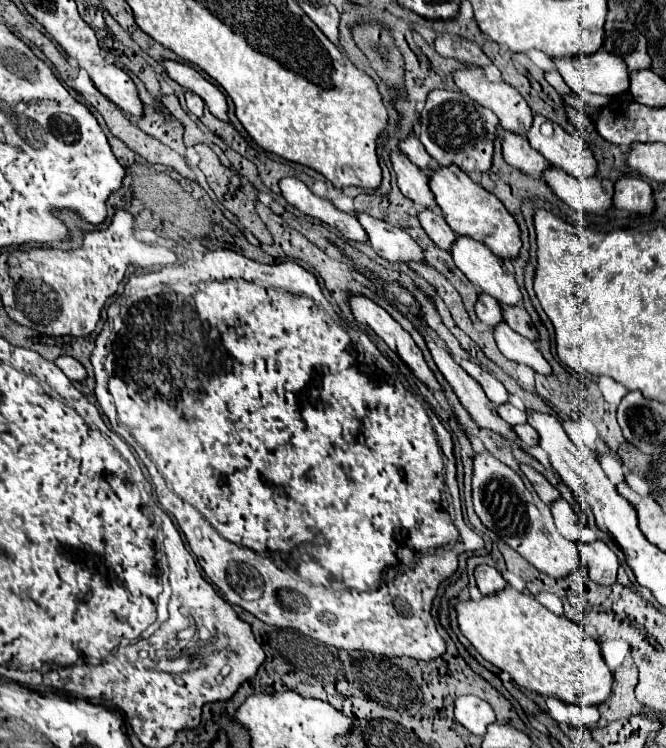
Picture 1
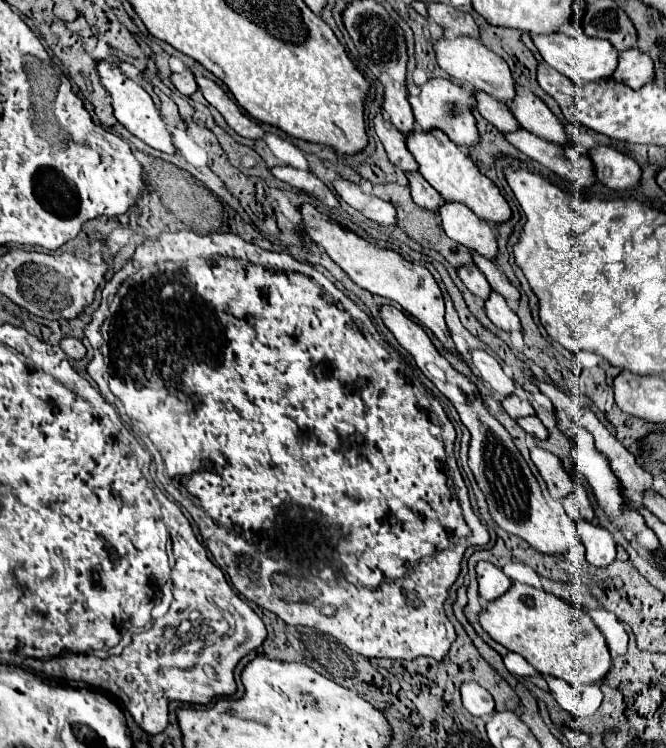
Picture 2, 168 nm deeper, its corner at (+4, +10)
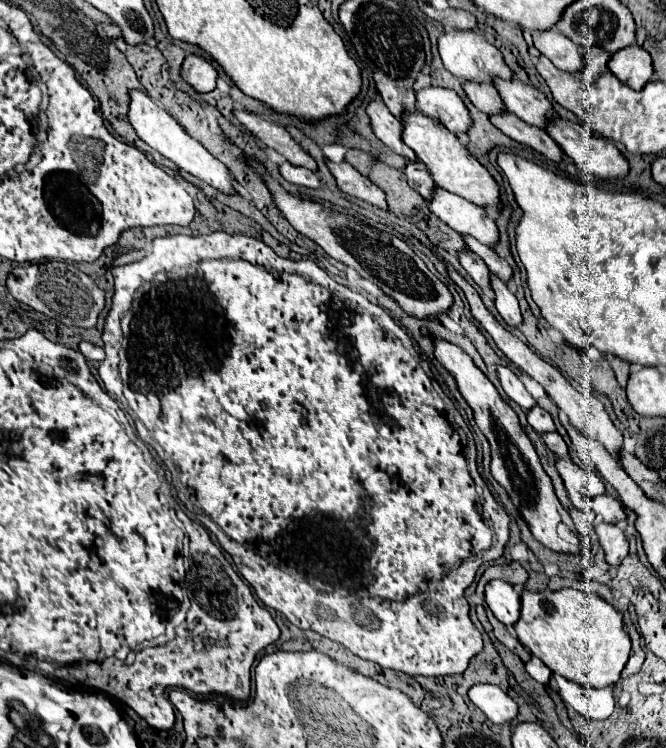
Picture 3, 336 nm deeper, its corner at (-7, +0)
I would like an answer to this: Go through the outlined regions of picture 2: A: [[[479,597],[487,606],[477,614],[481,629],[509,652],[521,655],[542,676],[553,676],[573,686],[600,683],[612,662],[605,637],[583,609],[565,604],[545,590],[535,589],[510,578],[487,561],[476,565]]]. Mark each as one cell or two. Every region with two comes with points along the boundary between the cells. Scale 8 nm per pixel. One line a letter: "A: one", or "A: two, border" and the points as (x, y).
A: two, border (512, 582), (503, 593), (486, 602)

